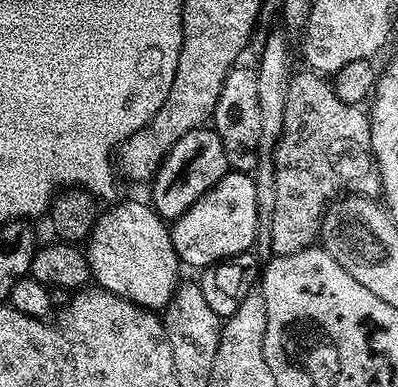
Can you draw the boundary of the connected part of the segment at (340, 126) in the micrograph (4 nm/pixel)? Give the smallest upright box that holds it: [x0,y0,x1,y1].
[266,72,381,256]

